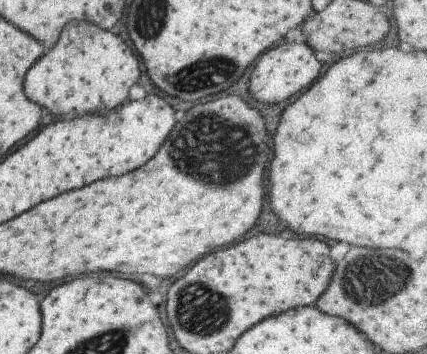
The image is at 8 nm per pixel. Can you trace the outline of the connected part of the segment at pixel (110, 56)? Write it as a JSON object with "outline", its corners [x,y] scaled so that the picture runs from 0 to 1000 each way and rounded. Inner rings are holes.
{"outline":[[[162,62],[138,113],[110,141],[54,220],[63,282],[96,294],[124,328],[180,333],[185,322],[232,322],[279,299],[326,220],[326,181],[311,141],[269,96],[232,85],[204,62]]]}

